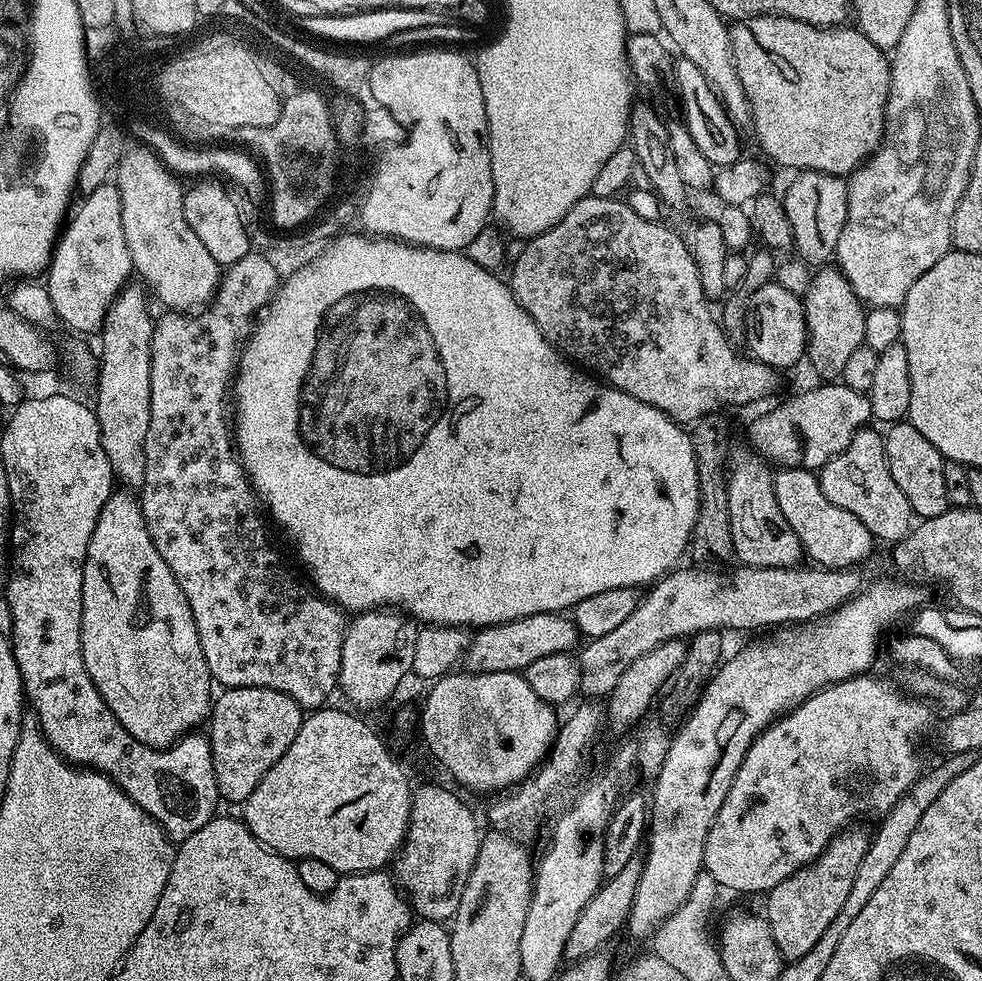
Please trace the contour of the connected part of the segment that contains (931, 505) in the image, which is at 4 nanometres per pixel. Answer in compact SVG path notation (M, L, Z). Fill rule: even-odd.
M896 422L889 432L883 433L886 462L890 466L890 475L898 482L898 490L906 494L906 502L910 502L913 513L917 517L929 520L942 514L950 507L947 500L945 475L943 473L944 456L924 435L907 422Z

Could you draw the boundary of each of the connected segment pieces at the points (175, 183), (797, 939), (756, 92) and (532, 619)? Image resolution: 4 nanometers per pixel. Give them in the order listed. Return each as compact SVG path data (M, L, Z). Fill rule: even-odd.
M135 147L125 151L114 173L122 202L122 231L126 233L135 275L155 299L157 296L165 304L165 309L195 313L213 303L222 279L222 265L210 258L210 250L202 246L198 234L186 222L181 181L150 148Z
M849 826L839 832L813 864L807 864L802 870L790 874L778 886L767 893L768 912L766 919L774 934L774 942L785 961L791 962L802 958L802 954L810 954L822 938L826 926L834 922L838 910L846 902L850 894L850 885L854 883L854 874L858 874L858 866L862 862L862 854L868 849L869 833L863 832L860 826Z
M761 14L751 17L747 22L733 23L730 31L732 33L732 57L736 63L738 78L742 82L742 90L746 90L746 98L752 111L750 128L756 131L756 136L760 139L760 148L769 156L767 159L773 165L776 163L784 168L796 168L792 170L797 173L821 172L847 178L879 148L881 140L884 139L884 108L888 105L892 69L885 49L874 46L874 42L870 42L870 38L863 36L859 28L855 26L816 28L813 24L798 22L794 18Z
M539 612L479 629L468 643L462 664L471 673L522 672L535 659L560 652L569 653L579 640L579 632L571 617L557 612Z

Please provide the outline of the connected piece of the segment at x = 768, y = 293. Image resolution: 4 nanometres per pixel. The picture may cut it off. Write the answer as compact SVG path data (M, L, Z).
M778 282L767 284L754 290L754 296L750 300L749 308L746 310L745 334L747 336L746 348L751 355L764 364L774 369L785 370L792 368L799 360L803 361L808 347L808 327L804 317L804 301L799 295L783 288Z

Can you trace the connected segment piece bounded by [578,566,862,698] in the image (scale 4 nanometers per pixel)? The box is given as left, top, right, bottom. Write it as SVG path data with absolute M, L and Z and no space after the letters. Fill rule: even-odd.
M736 566L733 572L715 572L712 568L677 567L666 576L660 577L643 593L639 606L610 634L588 640L585 648L578 652L580 662L580 692L588 698L607 698L618 684L618 678L626 672L630 662L638 662L650 650L662 642L677 638L688 638L693 634L710 629L733 628L736 632L748 632L751 628L772 628L777 626L799 626L809 623L827 612L841 608L861 591L859 571L850 568L821 568L819 566L797 566L794 568L750 568Z

